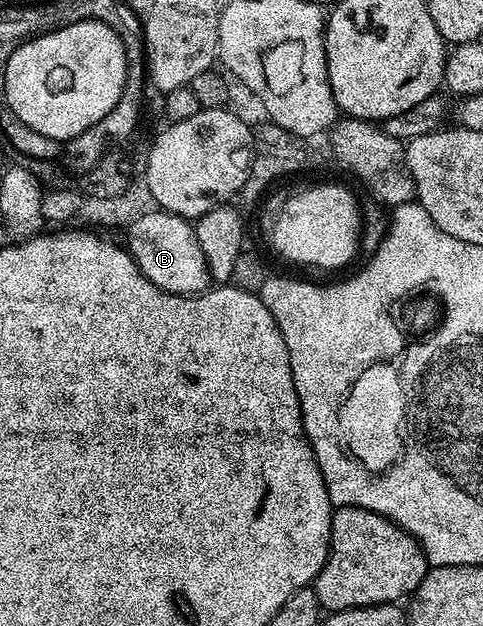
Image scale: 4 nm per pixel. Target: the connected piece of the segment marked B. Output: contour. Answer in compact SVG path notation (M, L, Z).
M156 210L137 218L129 225L126 232L125 247L127 251L137 262L141 274L145 274L145 278L156 284L161 290L171 292L174 296L198 296L212 287L213 281L207 269L205 254L201 254L201 246L197 242L195 229L188 217L175 216L172 212Z

